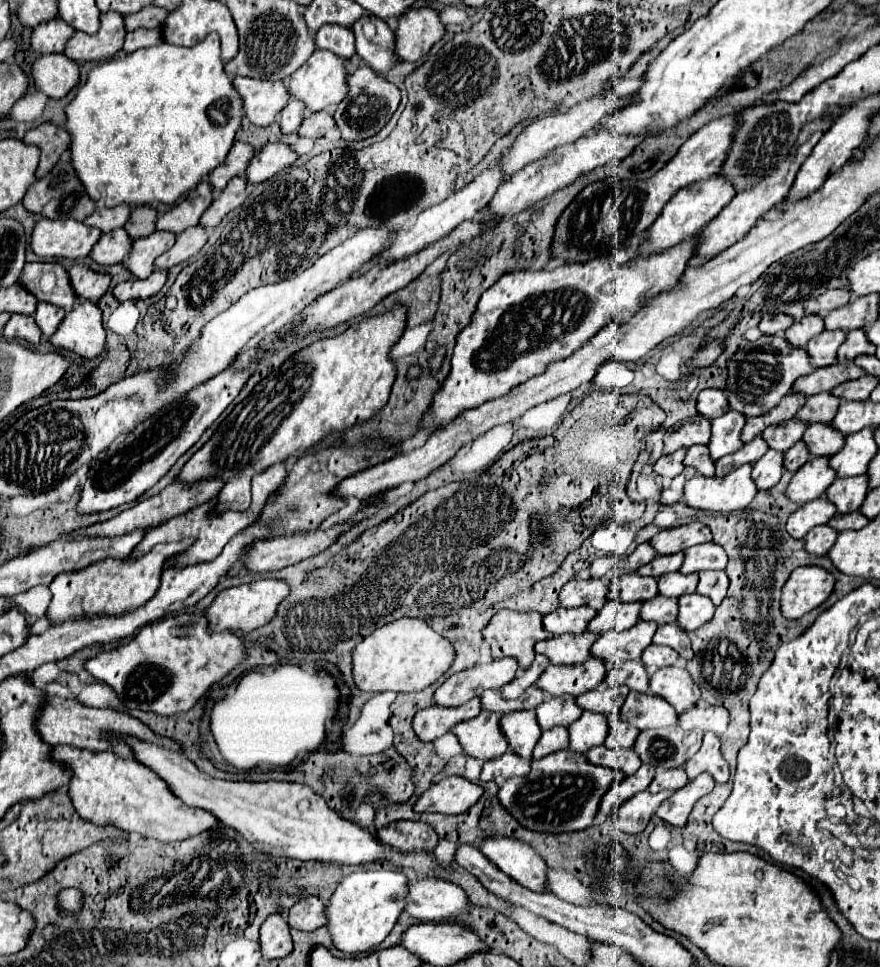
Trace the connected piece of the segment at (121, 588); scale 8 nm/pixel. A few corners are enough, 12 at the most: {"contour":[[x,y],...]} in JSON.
{"contour":[[190,540],[156,544],[138,560],[58,574],[54,624],[120,616],[158,590],[164,560]]}

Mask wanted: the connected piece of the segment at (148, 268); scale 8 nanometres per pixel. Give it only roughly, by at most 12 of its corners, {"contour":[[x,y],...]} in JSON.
{"contour":[[174,232],[134,240],[126,268],[136,278],[154,272],[154,260],[174,246]]}

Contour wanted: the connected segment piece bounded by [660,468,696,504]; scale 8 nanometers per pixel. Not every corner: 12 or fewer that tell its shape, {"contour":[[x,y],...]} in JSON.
{"contour":[[684,468],[662,490],[660,502],[674,504],[684,496],[684,484],[694,468]]}

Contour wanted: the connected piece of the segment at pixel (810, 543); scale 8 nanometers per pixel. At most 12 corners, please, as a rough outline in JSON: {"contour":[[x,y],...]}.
{"contour":[[816,526],[806,536],[806,550],[826,554],[838,530]]}

